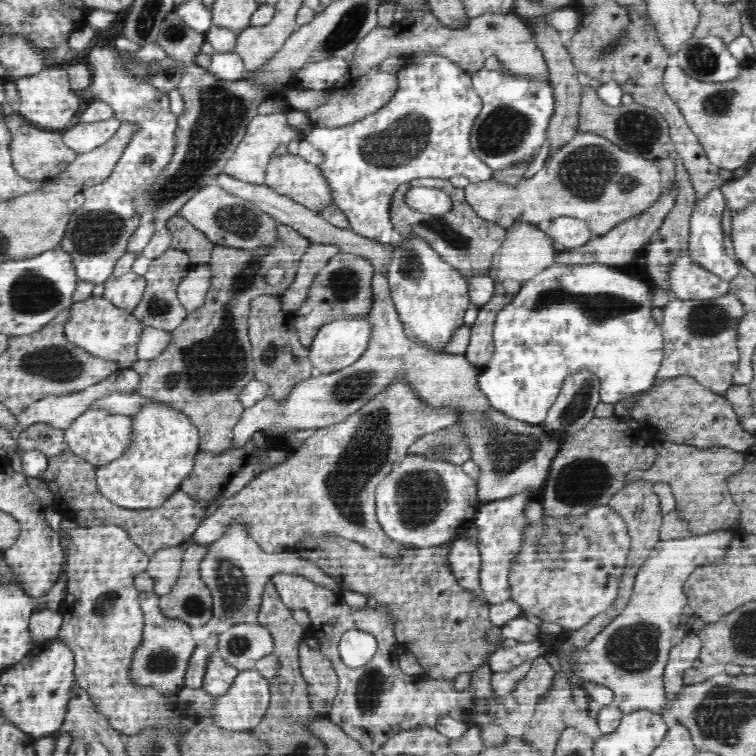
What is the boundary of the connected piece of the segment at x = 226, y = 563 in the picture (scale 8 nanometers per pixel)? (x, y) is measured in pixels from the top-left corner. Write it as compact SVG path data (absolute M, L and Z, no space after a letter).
M232 520L227 525L226 532L207 546L206 556L201 562L201 577L206 586L211 590L213 598L213 616L216 620L228 620L234 612L246 608L246 604L260 606L265 584L271 576L278 572L304 576L320 586L339 594L342 588L330 575L324 573L320 567L306 559L298 558L294 552L268 554L264 552L256 540L249 535L248 529L241 521Z

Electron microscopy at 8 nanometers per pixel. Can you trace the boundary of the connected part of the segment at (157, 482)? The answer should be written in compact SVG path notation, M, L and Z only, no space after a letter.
M164 403L146 404L130 416L131 420L131 444L127 446L126 452L118 456L116 460L98 466L96 470L96 480L99 491L110 502L117 504L122 508L158 508L164 504L171 493L176 492L181 484L186 480L194 468L194 458L199 453L200 436L197 425L186 416L174 408L166 408Z

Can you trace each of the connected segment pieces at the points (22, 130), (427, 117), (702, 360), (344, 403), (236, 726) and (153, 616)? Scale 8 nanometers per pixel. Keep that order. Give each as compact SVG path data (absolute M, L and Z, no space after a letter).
M5 109L2 118L6 119L6 125L10 129L12 142L10 143L11 158L14 171L21 177L30 181L43 182L45 179L58 177L68 165L79 155L66 146L63 141L63 133L38 128L29 123L20 114L9 112Z
M432 52L420 60L420 66L400 69L396 75L398 88L390 102L378 112L344 126L312 126L301 136L322 151L324 161L319 170L330 186L335 204L348 217L349 228L359 236L384 245L391 244L393 225L389 208L394 193L402 184L422 178L449 180L454 176L478 183L493 176L493 171L475 156L470 144L471 128L483 107L482 99L471 83L471 73L445 56Z
M729 293L711 300L670 300L662 308L663 359L654 385L666 378L692 376L702 386L725 396L733 385L733 374L739 363L737 326L747 313L738 297Z
M380 271L375 272L371 280L374 306L367 317L372 324L372 338L365 354L342 370L300 380L283 400L266 396L254 406L246 408L234 427L232 447L240 448L252 441L256 431L284 435L286 431L312 427L321 429L338 424L358 412L368 400L388 390L396 378L403 378L424 404L432 408L445 406L460 411L457 423L470 444L469 459L480 469L477 497L481 505L520 495L521 492L538 496L549 478L550 465L560 450L562 438L550 433L542 423L526 424L490 406L490 401L479 387L480 371L465 355L434 353L408 337L405 326L398 318L386 277Z
M240 671L226 694L214 704L213 720L234 732L253 729L268 712L270 700L269 682L258 671Z
M154 590L139 593L138 602L144 619L143 641L131 662L131 683L138 687L154 687L160 696L170 696L184 687L186 670L198 644L192 639L189 624L162 615L160 596Z

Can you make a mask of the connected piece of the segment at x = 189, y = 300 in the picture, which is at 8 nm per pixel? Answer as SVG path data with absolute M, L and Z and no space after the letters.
M208 264L192 268L178 286L178 299L187 315L203 306L211 286L211 268Z

